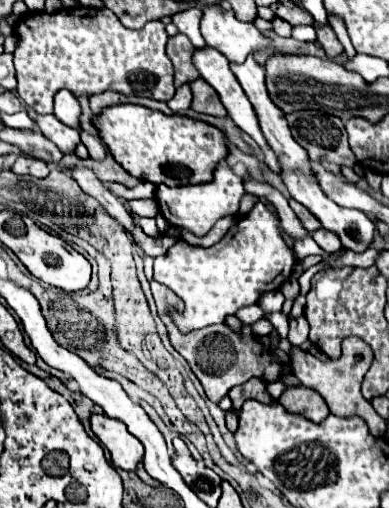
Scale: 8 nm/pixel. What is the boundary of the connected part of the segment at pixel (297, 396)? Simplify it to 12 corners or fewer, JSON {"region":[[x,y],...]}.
{"region":[[287,387],[279,403],[289,413],[321,423],[323,397],[307,387]]}

